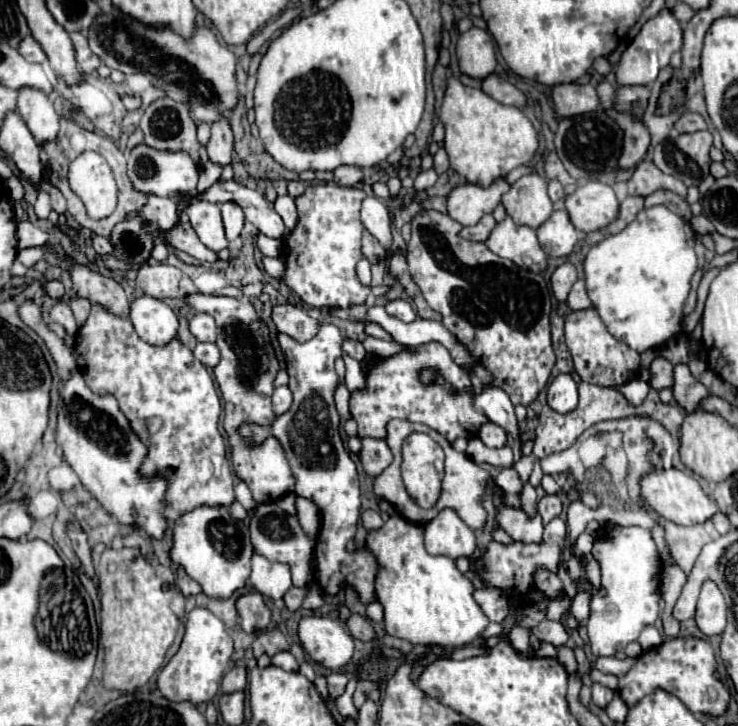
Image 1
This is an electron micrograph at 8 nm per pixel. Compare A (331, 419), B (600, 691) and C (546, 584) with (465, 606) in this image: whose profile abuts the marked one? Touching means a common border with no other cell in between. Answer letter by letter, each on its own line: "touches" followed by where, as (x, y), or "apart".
A: touches (376, 571)
B: apart
C: apart

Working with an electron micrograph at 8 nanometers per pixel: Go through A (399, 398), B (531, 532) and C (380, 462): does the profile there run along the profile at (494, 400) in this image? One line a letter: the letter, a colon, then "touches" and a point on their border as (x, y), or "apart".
A: touches (477, 409)
B: apart
C: apart

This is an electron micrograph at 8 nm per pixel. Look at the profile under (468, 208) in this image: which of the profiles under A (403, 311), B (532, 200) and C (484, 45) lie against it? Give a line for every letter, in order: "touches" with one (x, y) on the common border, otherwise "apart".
A: apart
B: touches (505, 193)
C: apart

